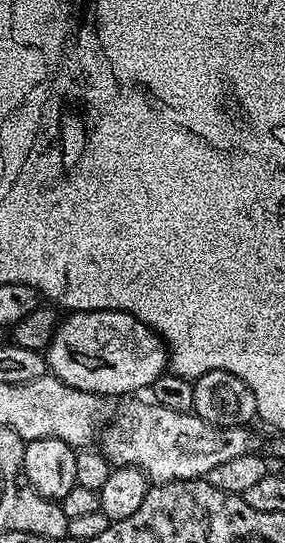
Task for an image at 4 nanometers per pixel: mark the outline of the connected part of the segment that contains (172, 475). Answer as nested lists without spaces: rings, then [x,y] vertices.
[[[134,400],[123,401],[126,403],[119,408],[118,415],[115,418],[113,415],[103,425],[100,431],[100,443],[102,442],[100,452],[106,458],[114,456],[113,465],[115,467],[132,468],[132,460],[138,460],[138,456],[140,456],[138,450],[146,448],[146,452],[148,452],[146,464],[154,466],[153,476],[156,476],[156,484],[183,482],[189,478],[205,478],[208,472],[212,472],[212,468],[216,468],[216,464],[224,464],[227,460],[233,460],[235,456],[244,456],[255,449],[253,429],[244,426],[213,426],[193,412],[188,414],[172,412],[172,408],[159,406],[153,400],[147,400],[147,402],[130,401]]]

